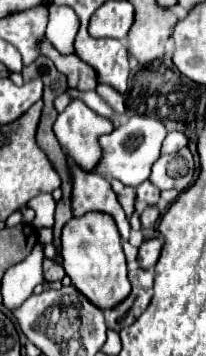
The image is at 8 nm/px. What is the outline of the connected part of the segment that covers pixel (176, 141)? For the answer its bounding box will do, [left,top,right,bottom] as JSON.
[162,131,188,153]

